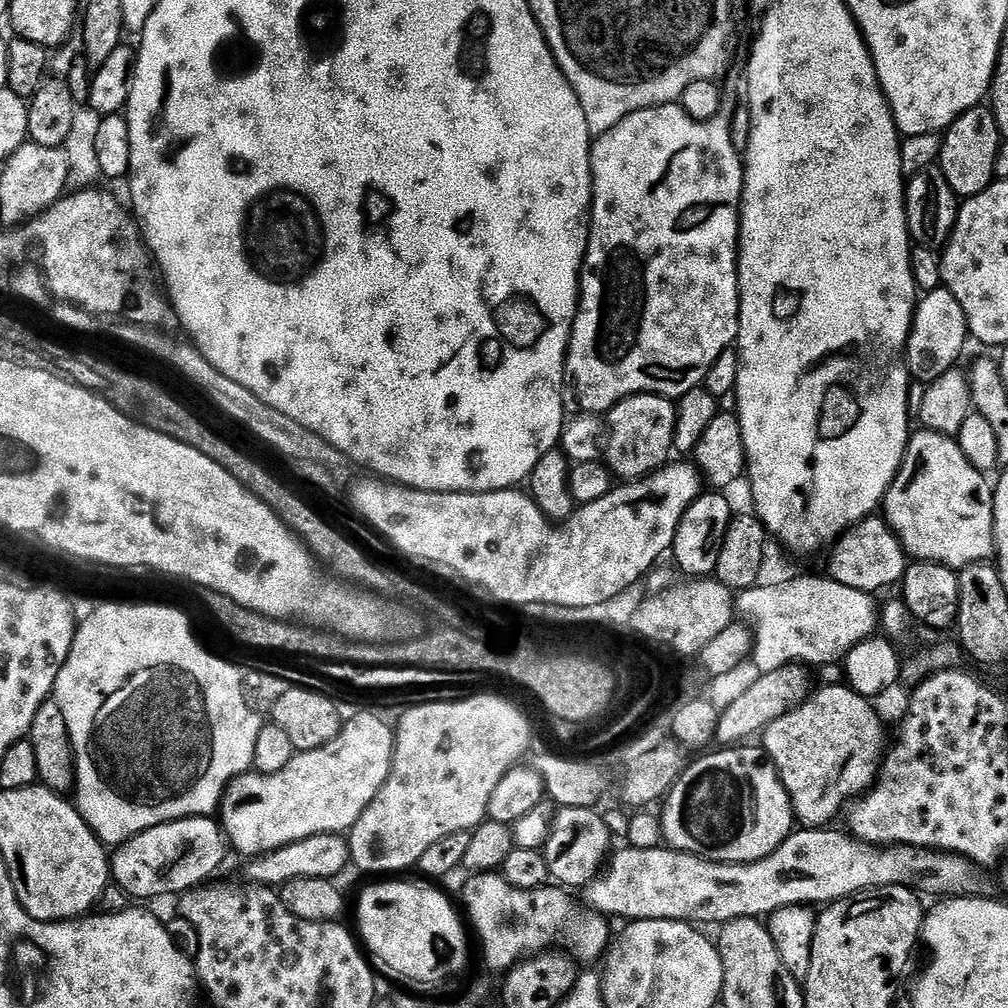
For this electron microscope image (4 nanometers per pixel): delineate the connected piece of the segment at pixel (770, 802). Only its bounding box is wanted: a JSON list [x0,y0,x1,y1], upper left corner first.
[666,746,798,864]

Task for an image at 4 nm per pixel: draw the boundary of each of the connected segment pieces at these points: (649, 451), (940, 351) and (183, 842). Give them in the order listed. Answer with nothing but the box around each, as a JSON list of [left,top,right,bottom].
[[606,393,677,480],[906,287,969,384],[110,817,227,900]]

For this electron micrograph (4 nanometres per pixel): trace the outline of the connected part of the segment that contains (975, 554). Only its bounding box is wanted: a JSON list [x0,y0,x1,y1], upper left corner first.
[883,430,996,570]

